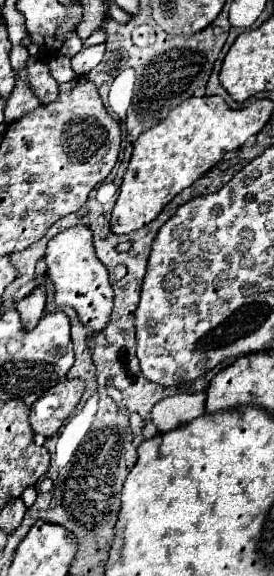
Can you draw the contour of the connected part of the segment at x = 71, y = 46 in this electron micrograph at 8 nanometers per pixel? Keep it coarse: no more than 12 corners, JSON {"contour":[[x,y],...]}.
{"contour":[[78,33],[66,37],[62,51],[66,57],[74,57],[82,49]]}

